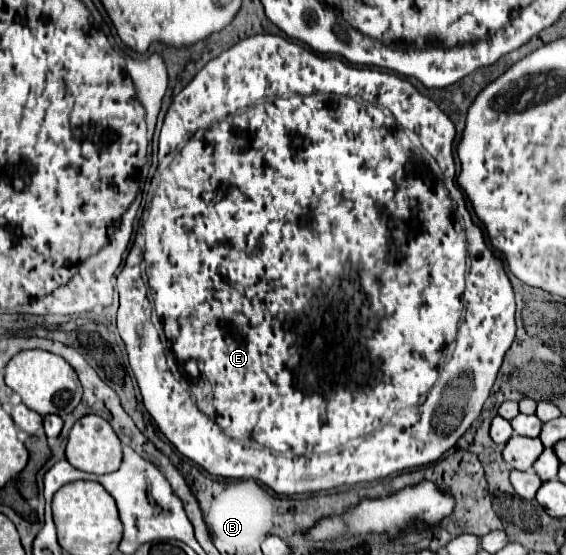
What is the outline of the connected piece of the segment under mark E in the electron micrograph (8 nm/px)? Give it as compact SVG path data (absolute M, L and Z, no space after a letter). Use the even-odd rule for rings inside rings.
M256 34L224 50L172 100L158 145L158 161L160 167L165 168L160 172L160 184L148 208L150 220L144 224L148 281L141 275L143 246L135 241L126 266L118 274L118 332L126 344L130 368L148 414L182 456L190 458L212 476L252 478L276 494L318 494L340 486L384 480L394 472L432 464L472 426L490 396L502 358L514 342L516 302L502 260L488 248L482 228L472 220L464 204L464 194L456 184L452 156L454 138L456 128L452 120L408 80L374 68L350 66L340 58L314 54L274 34ZM180 137L192 138L192 142L184 142L176 153L169 153L169 138L173 144L175 140L179 142Z

